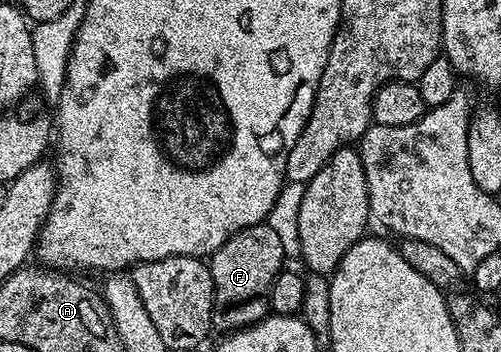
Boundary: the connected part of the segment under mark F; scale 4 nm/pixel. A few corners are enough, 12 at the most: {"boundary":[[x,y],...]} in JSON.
{"boundary":[[268,221],[230,236],[207,265],[213,324],[232,332],[270,313],[286,265]]}

